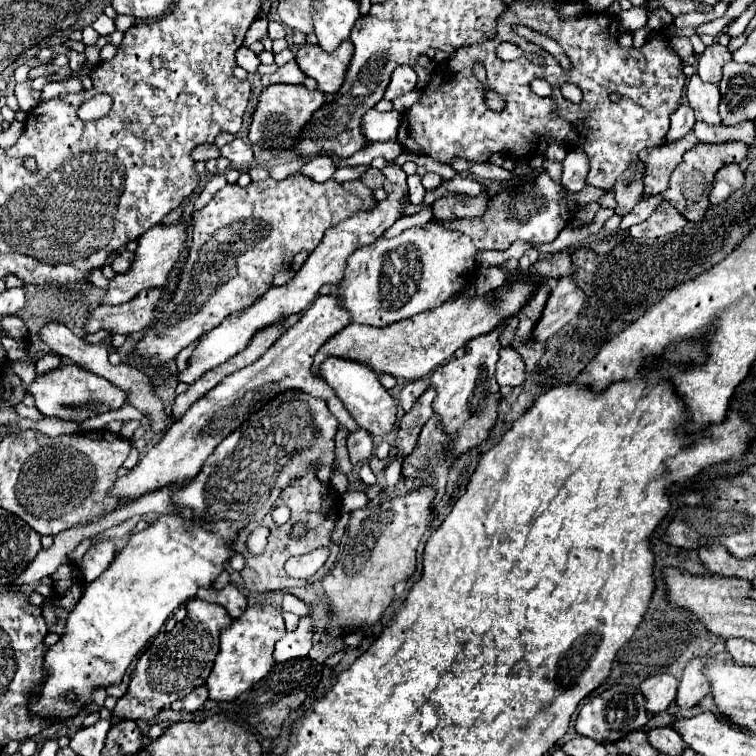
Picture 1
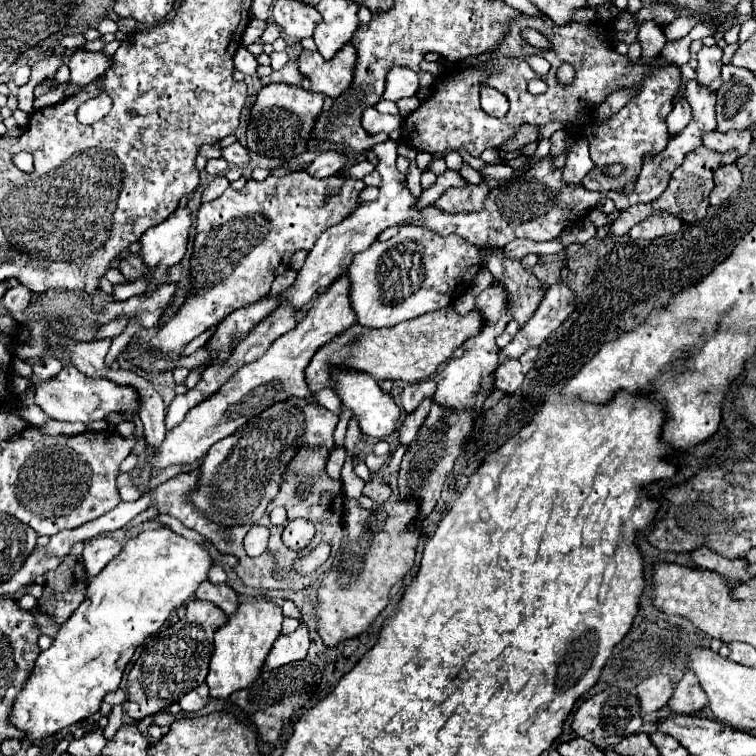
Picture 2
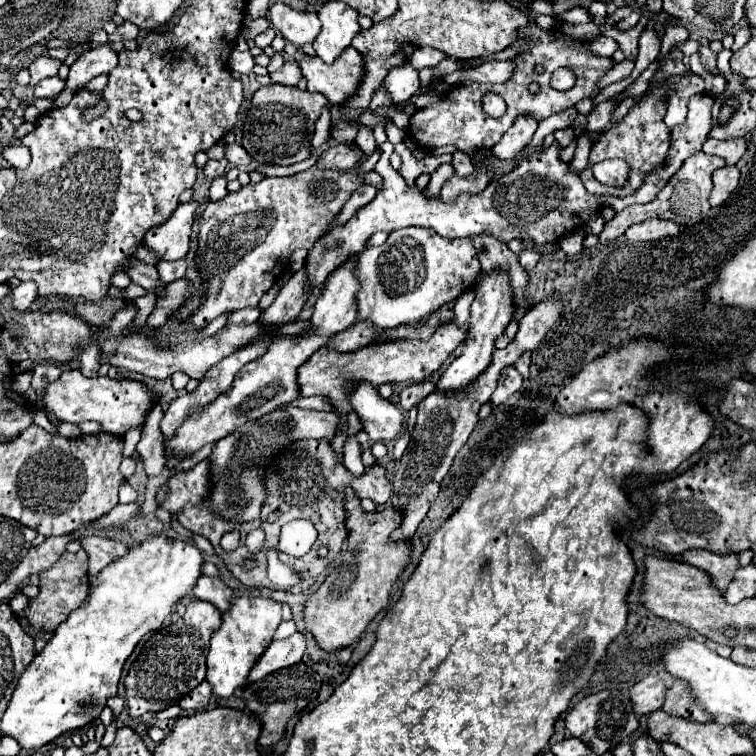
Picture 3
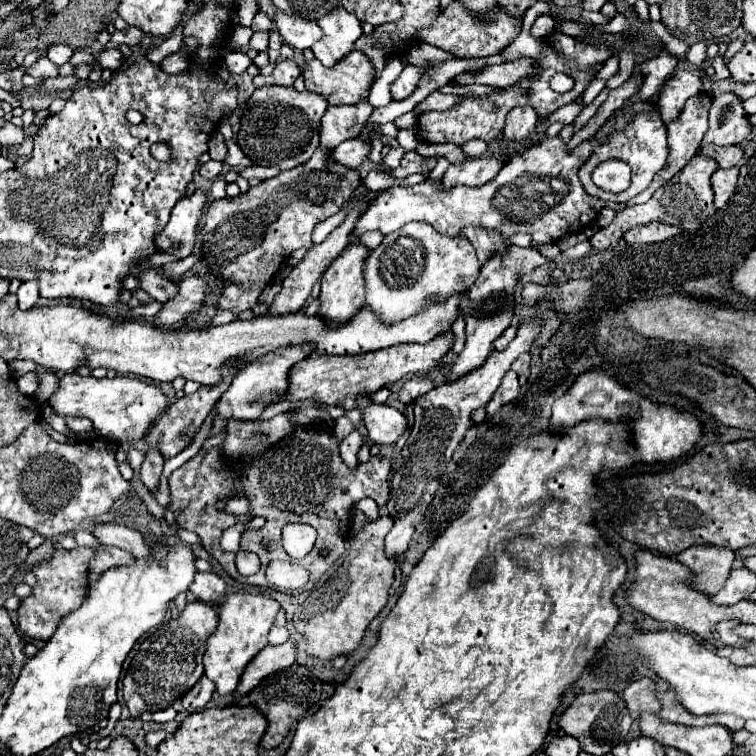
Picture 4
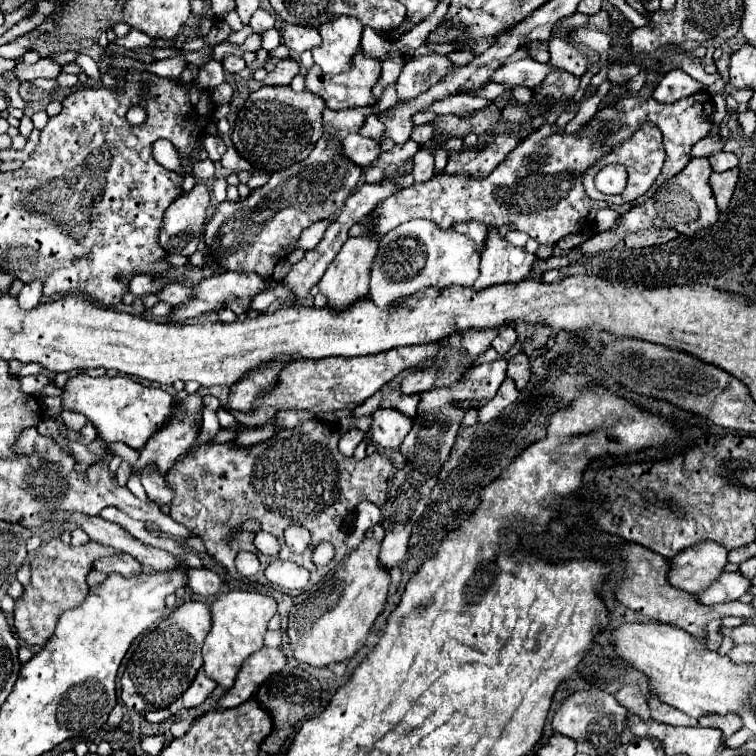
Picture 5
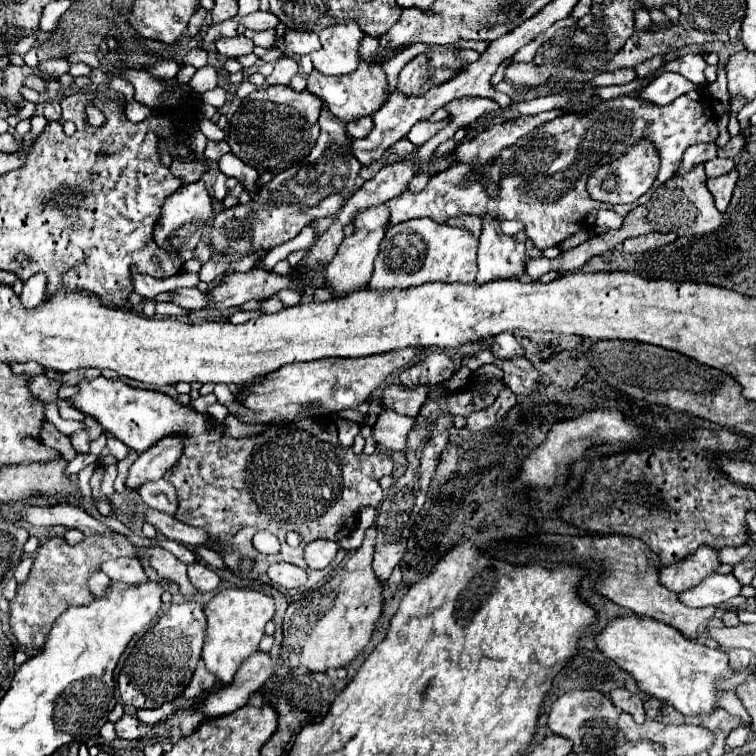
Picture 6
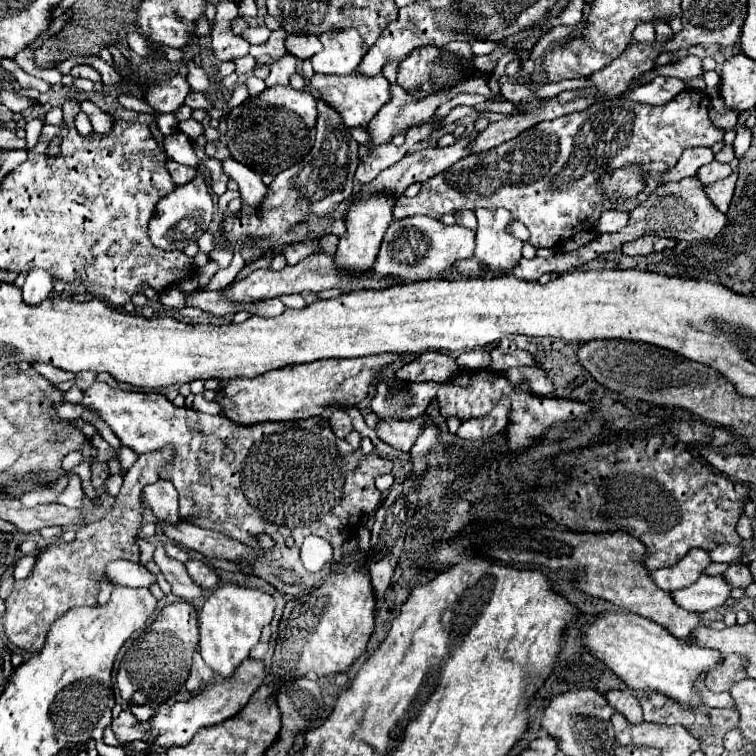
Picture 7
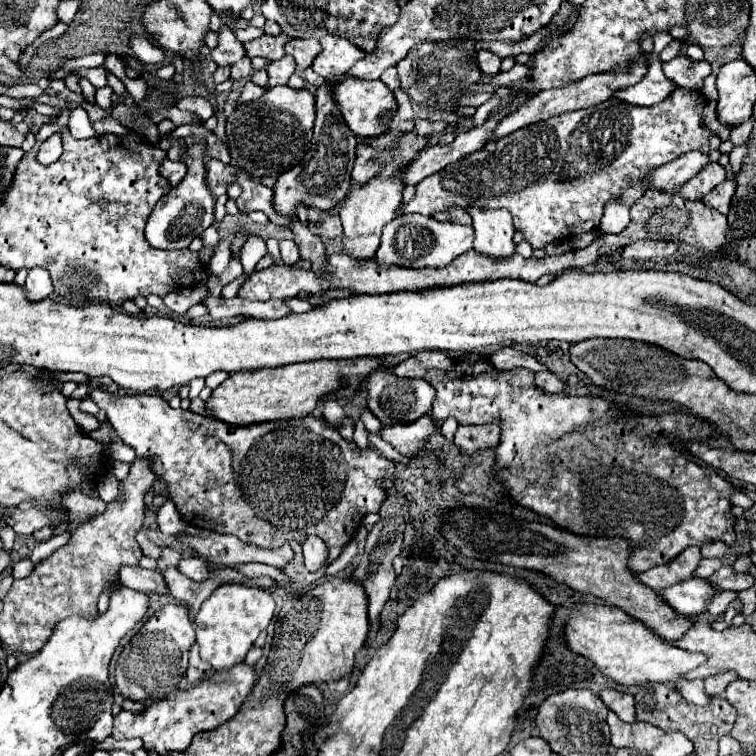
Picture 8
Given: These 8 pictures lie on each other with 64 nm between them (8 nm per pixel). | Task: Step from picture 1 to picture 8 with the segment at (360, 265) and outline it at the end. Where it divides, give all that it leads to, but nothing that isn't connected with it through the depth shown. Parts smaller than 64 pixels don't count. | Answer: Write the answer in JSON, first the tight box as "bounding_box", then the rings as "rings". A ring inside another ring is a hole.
{"bounding_box":[376,214,474,268],"rings":[[[402,214],[384,226],[380,246],[376,250],[376,260],[386,266],[444,268],[456,256],[472,250],[472,240],[474,240],[472,226],[438,222],[432,216],[422,214]]]}

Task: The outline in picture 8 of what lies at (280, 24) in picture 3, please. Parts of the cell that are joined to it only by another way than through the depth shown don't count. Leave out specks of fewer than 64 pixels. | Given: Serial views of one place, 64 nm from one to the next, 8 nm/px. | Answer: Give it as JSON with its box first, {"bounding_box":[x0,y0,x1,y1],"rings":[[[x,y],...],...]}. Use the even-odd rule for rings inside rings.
{"bounding_box":[284,38,322,70],"rings":[[[314,38],[290,40],[284,48],[286,48],[286,54],[290,54],[296,60],[296,70],[306,70],[308,66],[312,66],[314,56],[318,56],[322,52],[320,42]]]}

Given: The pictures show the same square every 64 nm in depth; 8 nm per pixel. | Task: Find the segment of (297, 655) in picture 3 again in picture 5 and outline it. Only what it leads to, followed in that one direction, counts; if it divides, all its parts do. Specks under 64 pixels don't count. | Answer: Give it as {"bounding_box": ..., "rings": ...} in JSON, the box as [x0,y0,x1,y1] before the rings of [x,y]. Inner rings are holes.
{"bounding_box":[218,648,286,710],"rings":[[[262,648],[258,652],[254,652],[240,668],[236,682],[230,690],[226,690],[226,694],[218,700],[218,710],[228,710],[228,708],[236,708],[242,702],[246,702],[258,688],[260,684],[280,672],[286,664],[286,658],[282,654],[282,650],[278,648]]]}

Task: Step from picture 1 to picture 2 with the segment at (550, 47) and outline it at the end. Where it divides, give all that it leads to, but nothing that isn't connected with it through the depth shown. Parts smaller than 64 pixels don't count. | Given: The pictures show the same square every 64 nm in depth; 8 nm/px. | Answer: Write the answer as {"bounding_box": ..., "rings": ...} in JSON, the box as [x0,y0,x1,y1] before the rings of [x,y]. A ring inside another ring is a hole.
{"bounding_box":[522,28,575,85],"rings":[[[526,28],[523,30],[522,35],[528,43],[541,50],[546,50],[549,47],[548,39],[536,30]],[[564,63],[560,69],[557,70],[557,79],[564,85],[572,83],[575,77],[574,67],[570,63]]]}

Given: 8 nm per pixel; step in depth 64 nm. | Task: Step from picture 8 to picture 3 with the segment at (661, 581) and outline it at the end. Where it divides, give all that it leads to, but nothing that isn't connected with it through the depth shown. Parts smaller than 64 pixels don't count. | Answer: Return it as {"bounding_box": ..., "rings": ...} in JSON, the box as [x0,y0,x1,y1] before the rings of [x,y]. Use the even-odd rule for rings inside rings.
{"bounding_box":[682,550,738,590],"rings":[[[688,550],[682,554],[682,562],[704,570],[718,590],[726,590],[738,568],[738,554],[714,554],[710,550]]]}

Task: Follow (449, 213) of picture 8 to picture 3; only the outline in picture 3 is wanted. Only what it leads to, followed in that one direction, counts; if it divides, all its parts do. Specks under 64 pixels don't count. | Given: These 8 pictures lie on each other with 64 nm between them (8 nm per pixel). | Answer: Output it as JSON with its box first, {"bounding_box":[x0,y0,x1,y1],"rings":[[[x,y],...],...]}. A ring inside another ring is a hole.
{"bounding_box":[472,234,528,288],"rings":[[[476,234],[472,238],[474,248],[478,252],[478,260],[482,264],[484,272],[490,272],[490,268],[506,268],[512,276],[514,288],[526,288],[528,286],[528,274],[518,264],[518,256],[500,240],[496,240],[490,234]]]}

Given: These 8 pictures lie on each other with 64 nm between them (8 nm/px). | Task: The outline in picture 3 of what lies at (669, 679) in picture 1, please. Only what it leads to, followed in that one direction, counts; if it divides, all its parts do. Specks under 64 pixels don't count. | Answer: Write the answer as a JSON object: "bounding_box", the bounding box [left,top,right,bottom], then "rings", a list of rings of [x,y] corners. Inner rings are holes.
{"bounding_box":[630,676,666,716],"rings":[[[646,676],[630,688],[630,700],[636,716],[648,716],[654,710],[660,710],[664,704],[666,686],[658,676]]]}

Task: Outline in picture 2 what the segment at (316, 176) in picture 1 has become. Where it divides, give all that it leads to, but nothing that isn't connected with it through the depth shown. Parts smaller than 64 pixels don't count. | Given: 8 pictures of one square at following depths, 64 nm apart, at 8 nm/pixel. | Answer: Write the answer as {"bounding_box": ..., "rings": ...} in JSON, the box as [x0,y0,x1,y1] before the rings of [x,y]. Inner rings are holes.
{"bounding_box":[308,150,350,178],"rings":[[[326,150],[316,156],[316,160],[308,168],[308,174],[326,178],[326,176],[332,176],[332,174],[344,170],[348,166],[348,162],[350,162],[350,158],[344,150]]]}

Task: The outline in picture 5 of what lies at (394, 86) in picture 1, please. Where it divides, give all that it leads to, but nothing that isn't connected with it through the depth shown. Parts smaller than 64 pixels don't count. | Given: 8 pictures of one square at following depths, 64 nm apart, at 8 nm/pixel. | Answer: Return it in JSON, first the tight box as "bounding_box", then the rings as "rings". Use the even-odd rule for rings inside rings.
{"bounding_box":[396,54,452,100],"rings":[[[426,54],[412,58],[404,64],[398,82],[396,92],[400,100],[412,100],[414,96],[426,92],[430,86],[440,82],[448,72],[452,70],[452,62],[448,56],[440,54]]]}

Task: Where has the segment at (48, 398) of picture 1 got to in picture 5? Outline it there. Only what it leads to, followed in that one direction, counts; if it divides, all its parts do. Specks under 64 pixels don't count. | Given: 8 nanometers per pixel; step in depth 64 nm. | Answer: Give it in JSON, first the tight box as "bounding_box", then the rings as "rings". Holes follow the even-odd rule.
{"bounding_box":[62,374,176,450],"rings":[[[78,374],[68,380],[62,390],[62,408],[84,414],[98,430],[104,442],[124,442],[134,450],[142,450],[148,438],[158,432],[172,416],[176,400],[160,390],[142,386],[126,376],[100,376],[90,378],[88,374]]]}

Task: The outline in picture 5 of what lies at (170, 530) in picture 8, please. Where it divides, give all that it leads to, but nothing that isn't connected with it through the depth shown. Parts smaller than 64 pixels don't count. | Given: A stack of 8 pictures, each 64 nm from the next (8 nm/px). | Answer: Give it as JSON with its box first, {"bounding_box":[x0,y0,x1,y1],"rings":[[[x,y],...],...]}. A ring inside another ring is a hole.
{"bounding_box":[142,468,174,506],"rings":[[[146,468],[146,472],[142,472],[142,486],[146,490],[146,496],[154,504],[170,506],[170,502],[174,498],[174,492],[164,482],[164,476],[158,476],[158,472],[154,472],[152,468]]]}

